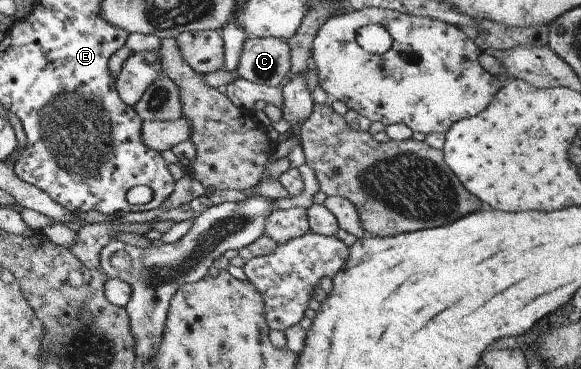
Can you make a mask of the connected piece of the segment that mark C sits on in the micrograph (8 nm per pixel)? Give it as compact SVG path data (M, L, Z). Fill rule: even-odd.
M278 37L248 38L241 46L235 71L253 84L281 87L289 74L290 54L287 40Z

